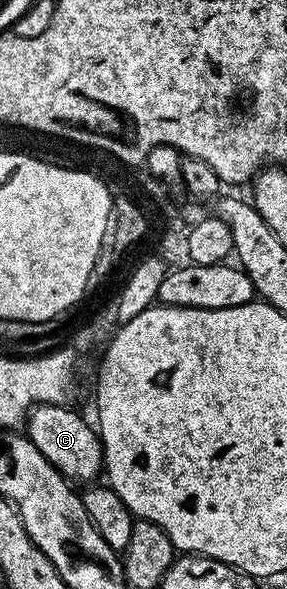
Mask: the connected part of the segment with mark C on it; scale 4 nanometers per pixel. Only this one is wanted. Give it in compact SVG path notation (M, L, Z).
M35 404L24 421L25 435L52 462L52 466L66 477L67 481L94 482L104 472L102 441L95 429L82 416L77 416L66 404Z

